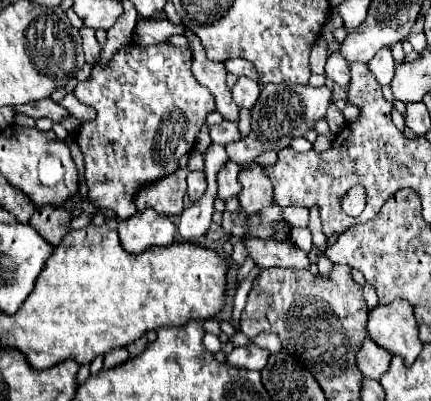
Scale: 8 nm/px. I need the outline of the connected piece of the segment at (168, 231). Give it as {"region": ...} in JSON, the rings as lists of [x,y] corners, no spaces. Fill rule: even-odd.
{"region":[[[153,208],[137,210],[131,218],[117,224],[117,232],[119,232],[119,240],[121,240],[123,248],[131,254],[139,254],[139,252],[143,252],[151,246],[171,246],[175,242],[173,222],[167,216],[161,216],[159,212],[153,212]]]}

